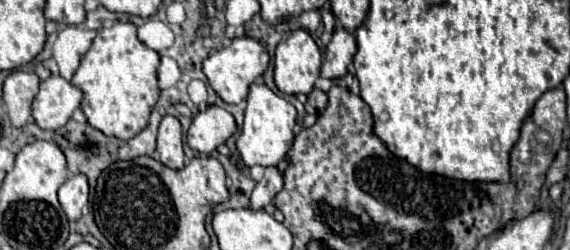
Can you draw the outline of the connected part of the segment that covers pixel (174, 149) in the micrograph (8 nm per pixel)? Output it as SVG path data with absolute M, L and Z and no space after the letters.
M165 115L159 125L157 133L157 151L159 151L159 161L171 169L181 169L185 163L183 155L183 133L181 133L181 123L177 117Z

